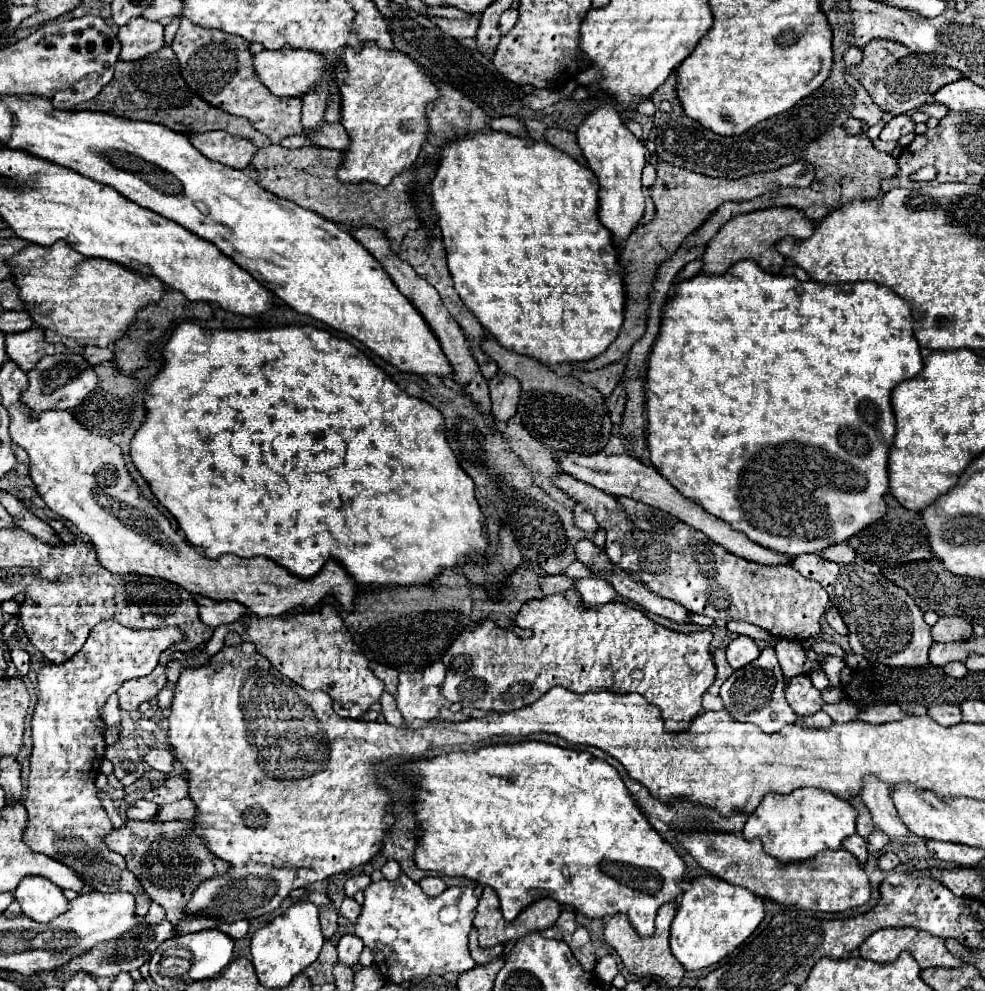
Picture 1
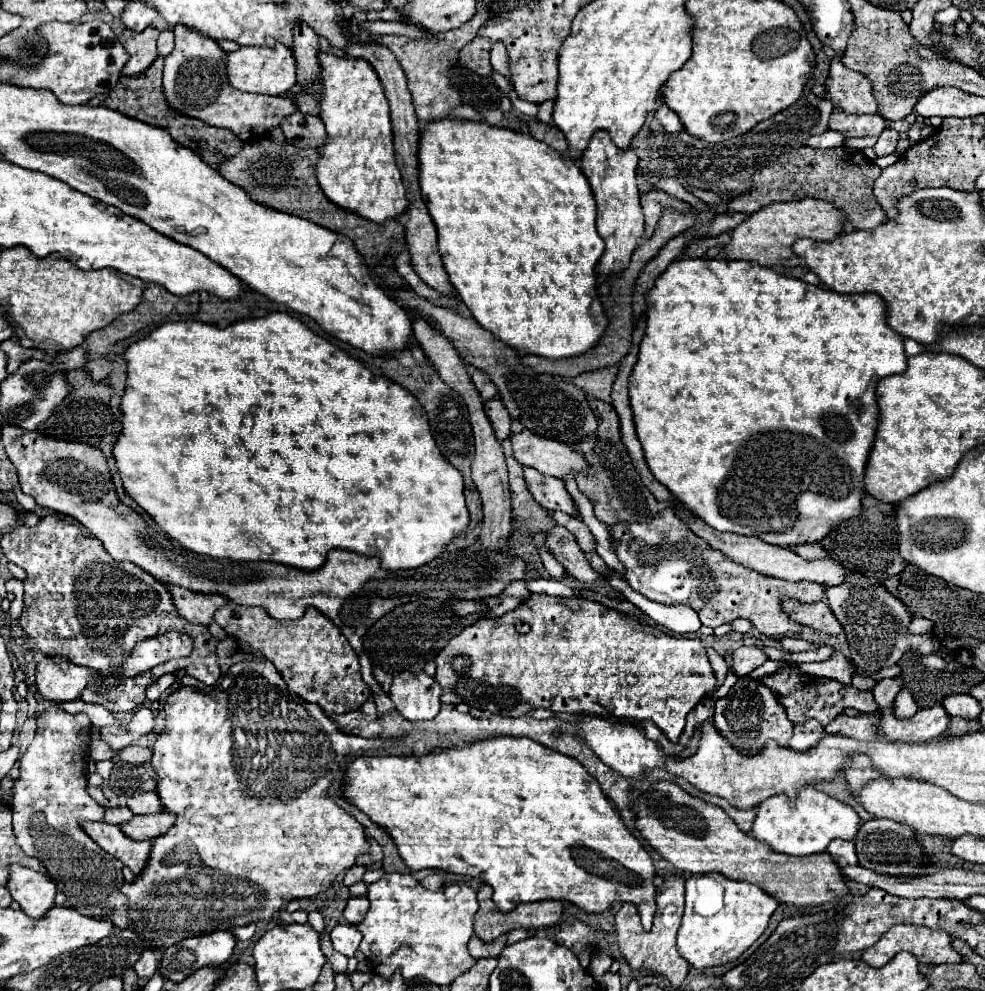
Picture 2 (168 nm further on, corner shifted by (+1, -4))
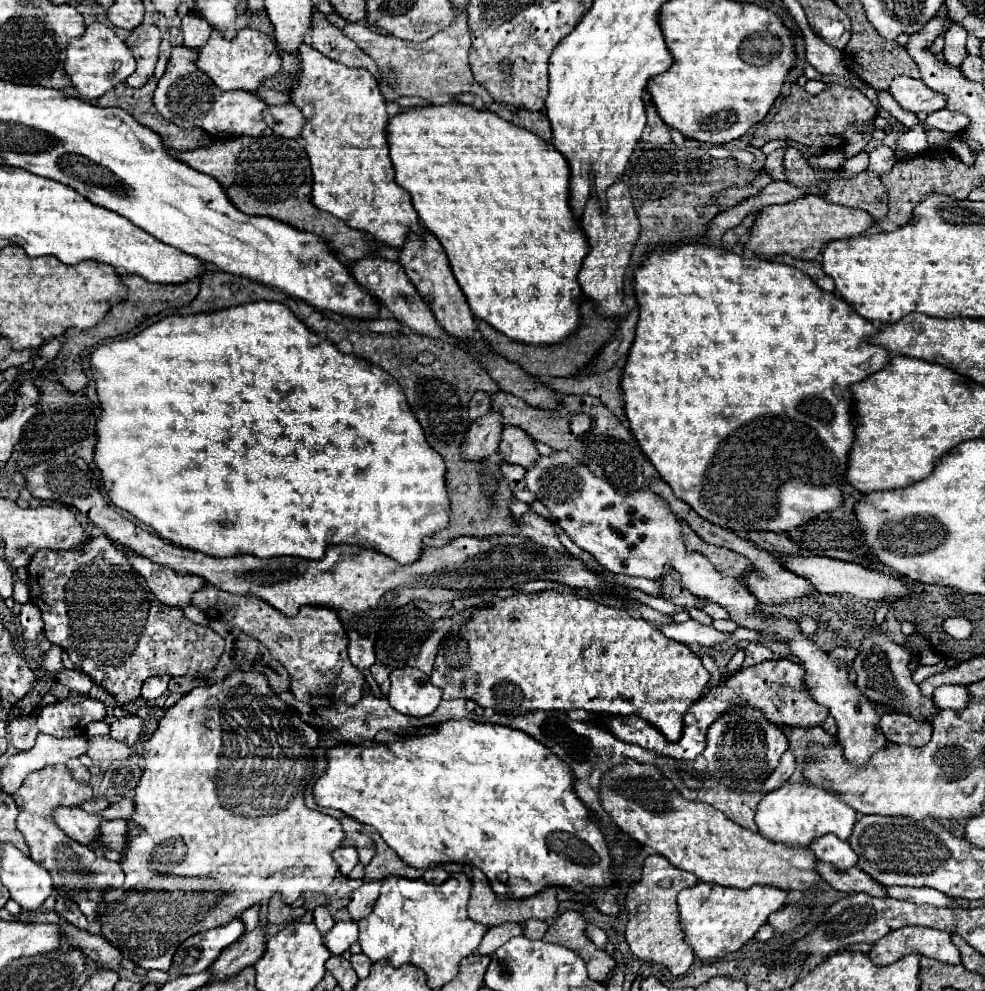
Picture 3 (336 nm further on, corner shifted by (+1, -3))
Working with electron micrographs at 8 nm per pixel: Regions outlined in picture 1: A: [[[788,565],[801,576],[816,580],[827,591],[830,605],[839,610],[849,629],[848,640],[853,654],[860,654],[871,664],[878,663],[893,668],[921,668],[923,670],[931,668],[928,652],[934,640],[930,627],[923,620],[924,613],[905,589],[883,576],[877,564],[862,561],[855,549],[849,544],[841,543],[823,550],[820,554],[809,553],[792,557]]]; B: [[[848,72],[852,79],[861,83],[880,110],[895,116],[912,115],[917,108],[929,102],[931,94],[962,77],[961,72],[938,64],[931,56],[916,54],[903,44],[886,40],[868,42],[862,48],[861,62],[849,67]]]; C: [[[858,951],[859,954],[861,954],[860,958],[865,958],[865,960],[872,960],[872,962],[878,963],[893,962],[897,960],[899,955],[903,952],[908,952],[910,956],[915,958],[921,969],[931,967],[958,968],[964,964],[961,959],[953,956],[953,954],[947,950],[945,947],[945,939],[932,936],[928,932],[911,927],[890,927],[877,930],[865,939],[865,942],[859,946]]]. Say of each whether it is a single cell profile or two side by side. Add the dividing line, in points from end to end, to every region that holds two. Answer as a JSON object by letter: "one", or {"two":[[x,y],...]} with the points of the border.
{"A":{"two":[[820,555],[838,562],[848,562],[858,558]]},"B":"one","C":"one"}

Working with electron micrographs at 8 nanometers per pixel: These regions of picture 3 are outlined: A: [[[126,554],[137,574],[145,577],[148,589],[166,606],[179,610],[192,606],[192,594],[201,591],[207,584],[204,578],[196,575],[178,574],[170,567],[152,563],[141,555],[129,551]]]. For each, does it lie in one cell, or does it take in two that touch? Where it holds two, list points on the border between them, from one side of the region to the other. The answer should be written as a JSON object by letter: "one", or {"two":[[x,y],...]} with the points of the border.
{"A":"one"}

